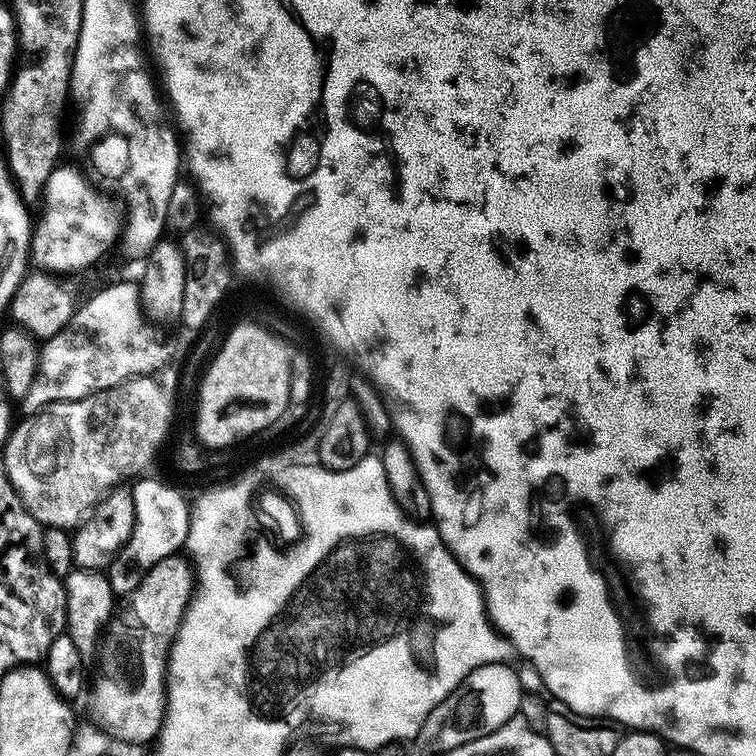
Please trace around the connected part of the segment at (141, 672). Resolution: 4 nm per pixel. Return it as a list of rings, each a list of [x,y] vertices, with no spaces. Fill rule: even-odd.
[[[177,554],[162,558],[162,562],[158,562],[154,566],[150,566],[148,573],[142,578],[142,582],[138,585],[132,595],[127,597],[124,609],[121,607],[119,611],[113,615],[109,621],[107,629],[101,639],[98,649],[98,665],[100,664],[100,673],[96,676],[96,685],[92,688],[92,704],[96,707],[96,712],[100,715],[98,724],[108,733],[108,735],[117,740],[126,740],[130,744],[149,744],[160,735],[160,727],[164,725],[164,705],[166,703],[166,681],[168,678],[168,655],[172,649],[172,643],[175,641],[180,623],[184,617],[184,611],[188,609],[188,601],[194,595],[194,568],[191,563],[183,555]]]

